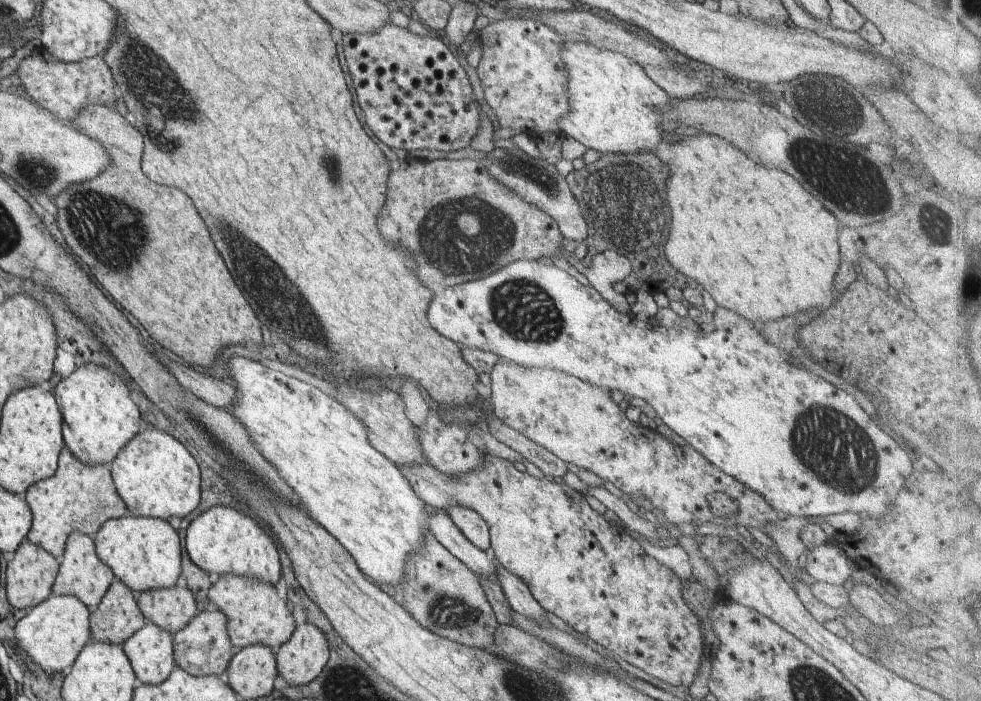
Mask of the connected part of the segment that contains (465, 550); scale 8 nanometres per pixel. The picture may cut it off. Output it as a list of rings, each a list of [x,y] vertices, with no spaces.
[[[438,509],[436,514],[430,514],[428,520],[430,532],[441,542],[458,560],[461,560],[472,572],[491,576],[497,574],[497,564],[490,560],[486,551],[474,546],[460,529],[454,524],[445,509]]]

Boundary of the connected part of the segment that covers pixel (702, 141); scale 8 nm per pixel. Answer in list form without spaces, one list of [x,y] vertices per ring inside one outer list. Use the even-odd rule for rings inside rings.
[[[714,134],[686,135],[684,140],[671,145],[671,150],[674,152],[674,158],[668,162],[670,176],[668,176],[666,186],[668,186],[668,204],[672,210],[672,228],[667,236],[665,257],[673,270],[694,278],[699,284],[698,286],[706,290],[718,305],[725,306],[732,312],[746,317],[756,326],[767,326],[771,320],[778,320],[782,316],[796,314],[796,312],[802,312],[808,308],[828,306],[828,304],[830,304],[830,308],[832,307],[832,304],[840,296],[834,292],[834,277],[840,266],[838,236],[841,227],[837,218],[810,192],[806,192],[805,186],[796,182],[791,174],[780,172],[780,170],[770,170],[771,167],[750,160],[746,154],[742,154],[730,142],[726,142]]]

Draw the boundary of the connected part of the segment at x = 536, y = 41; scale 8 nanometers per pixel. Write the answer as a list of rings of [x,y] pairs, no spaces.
[[[528,16],[511,17],[491,21],[488,26],[478,33],[482,56],[476,68],[480,78],[484,98],[488,106],[494,110],[500,126],[521,130],[533,137],[542,133],[561,134],[559,118],[569,109],[567,97],[568,73],[561,59],[560,49],[564,44],[563,38],[544,23],[539,23]]]

